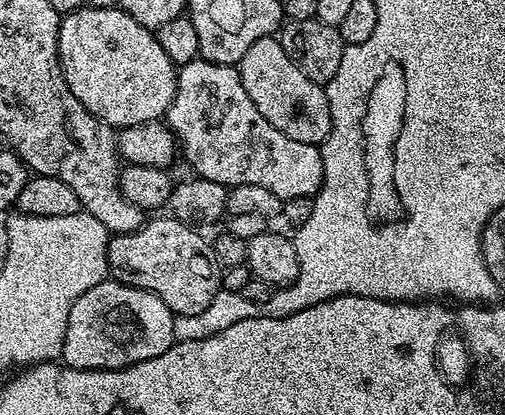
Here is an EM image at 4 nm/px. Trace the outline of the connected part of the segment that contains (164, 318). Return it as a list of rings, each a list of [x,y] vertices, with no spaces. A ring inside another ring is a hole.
[[[114,279],[97,283],[97,287],[89,287],[77,303],[73,303],[73,311],[69,311],[69,327],[65,331],[62,364],[74,369],[124,369],[133,363],[141,363],[145,359],[157,359],[176,342],[173,335],[173,323],[176,314],[157,296],[144,289],[126,285]]]

